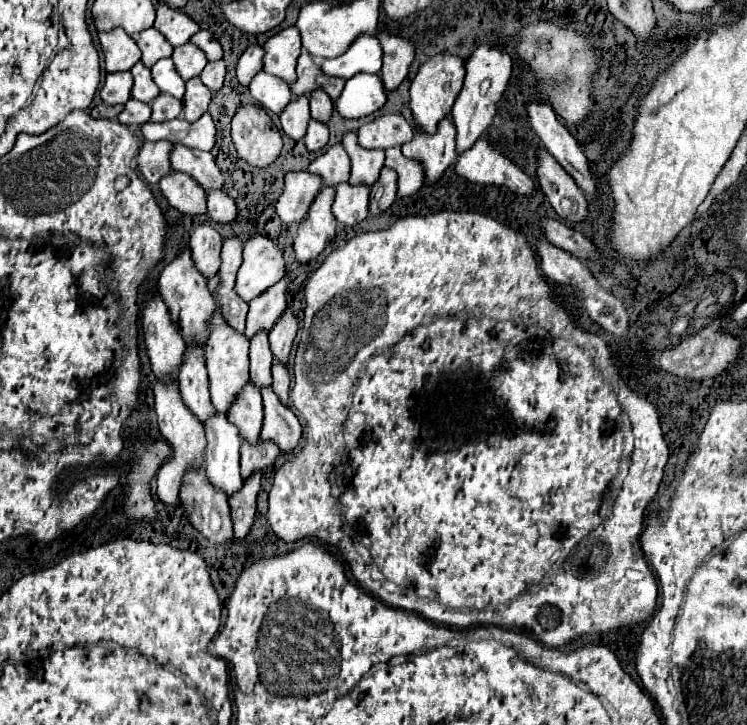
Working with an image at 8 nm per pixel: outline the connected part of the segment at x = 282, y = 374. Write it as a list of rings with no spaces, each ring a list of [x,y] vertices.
[[[273,362],[273,390],[279,392],[281,400],[289,402],[289,372],[283,362]]]

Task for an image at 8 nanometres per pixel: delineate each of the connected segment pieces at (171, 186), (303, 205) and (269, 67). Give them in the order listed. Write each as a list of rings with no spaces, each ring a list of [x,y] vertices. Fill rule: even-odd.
[[[171,170],[159,180],[163,196],[173,208],[185,214],[203,214],[205,212],[205,192],[189,174]]]
[[[305,170],[287,172],[283,194],[279,196],[275,206],[281,222],[287,226],[295,226],[297,222],[301,222],[321,186],[323,182],[317,174],[311,174]]]
[[[289,26],[281,32],[277,32],[275,36],[271,36],[265,42],[265,60],[263,60],[263,68],[269,74],[279,76],[281,80],[285,80],[287,84],[293,84],[297,78],[295,66],[297,66],[297,58],[301,52],[301,38],[299,38],[299,30],[295,26]]]

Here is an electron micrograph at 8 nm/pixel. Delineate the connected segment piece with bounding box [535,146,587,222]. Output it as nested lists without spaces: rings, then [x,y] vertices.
[[[541,146],[535,148],[537,156],[537,182],[551,202],[553,210],[569,220],[581,222],[587,218],[587,200],[575,180],[559,166],[559,162]]]

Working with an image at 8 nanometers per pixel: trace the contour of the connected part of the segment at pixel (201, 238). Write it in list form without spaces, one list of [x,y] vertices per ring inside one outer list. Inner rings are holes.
[[[201,222],[193,226],[189,246],[191,246],[193,262],[205,278],[215,274],[221,266],[221,258],[219,258],[221,240],[223,240],[221,234],[209,222]]]

